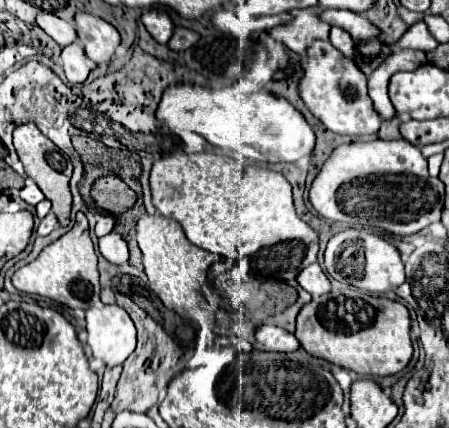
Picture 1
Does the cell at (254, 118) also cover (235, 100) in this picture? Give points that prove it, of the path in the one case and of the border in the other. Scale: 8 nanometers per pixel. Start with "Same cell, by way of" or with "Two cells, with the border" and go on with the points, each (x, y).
Same cell, by way of (244, 117)

